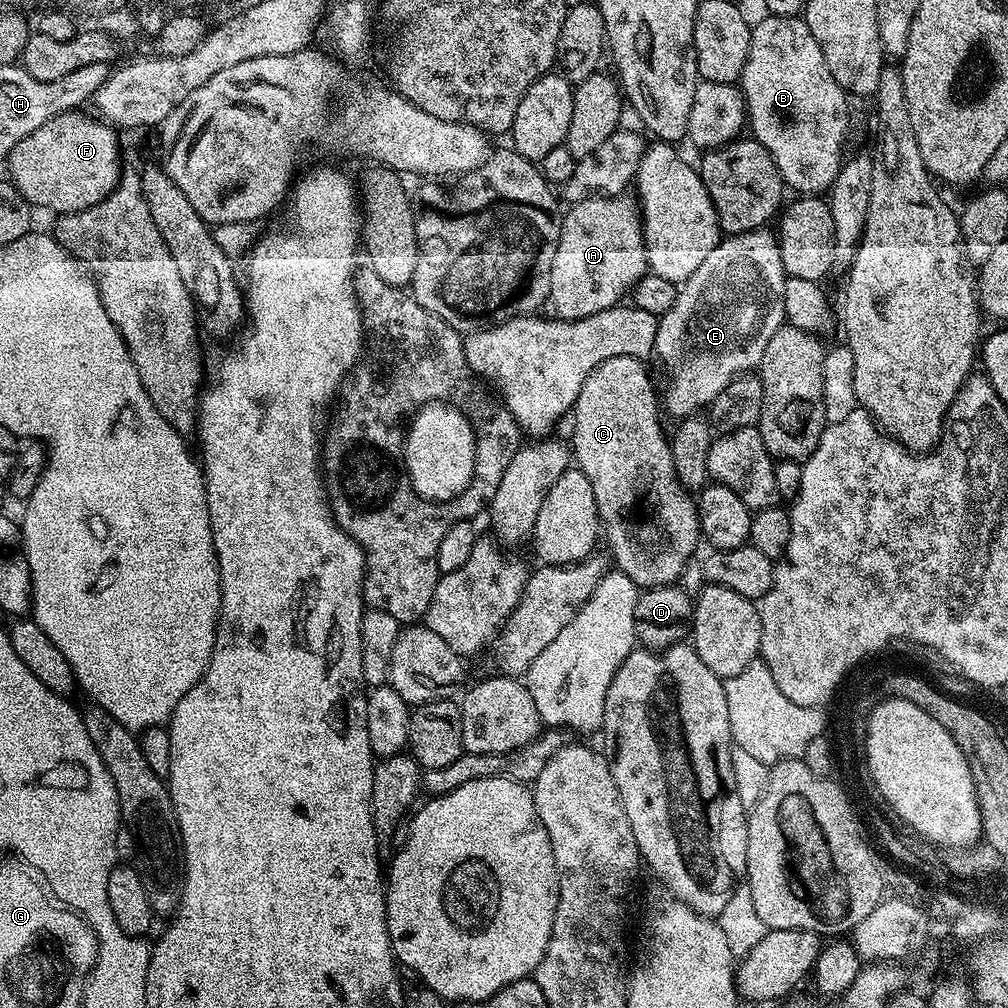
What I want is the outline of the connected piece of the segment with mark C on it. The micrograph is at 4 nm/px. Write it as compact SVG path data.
M619 356L618 358L606 358L606 362L602 362L602 366L595 368L590 374L590 378L586 378L586 382L582 382L582 390L576 399L574 415L577 418L577 426L575 426L574 436L570 440L571 447L574 449L575 467L580 468L582 474L586 474L586 478L590 478L590 486L594 486L594 498L598 504L602 536L605 541L608 539L609 550L607 549L607 551L610 553L615 567L626 573L640 590L677 583L681 579L684 568L697 555L695 554L696 547L702 544L698 504L693 493L684 488L682 482L678 482L678 474L674 468L674 458L672 457L672 445L666 432L664 436L664 428L660 425L662 408L658 403L658 388L652 385L652 376L648 373L648 366L645 361L633 356Z

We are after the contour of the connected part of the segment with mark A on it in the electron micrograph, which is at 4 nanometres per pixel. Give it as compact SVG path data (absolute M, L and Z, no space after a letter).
M593 194L586 197L584 200L577 200L571 205L572 209L563 213L563 220L561 222L560 241L558 242L558 254L554 254L554 270L550 274L550 294L548 299L550 301L550 308L553 308L555 315L562 320L581 320L592 314L598 314L607 308L617 307L621 303L620 300L629 295L632 289L636 287L643 276L649 275L650 269L648 266L648 259L646 258L646 250L644 249L644 226L640 209L637 201L631 195L599 195Z

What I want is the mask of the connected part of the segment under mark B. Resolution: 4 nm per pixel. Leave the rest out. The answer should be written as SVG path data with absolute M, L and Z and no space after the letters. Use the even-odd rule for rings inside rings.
M765 15L765 20L752 24L750 54L746 58L744 73L740 75L738 87L744 93L746 124L751 139L757 140L766 150L780 171L785 185L796 194L824 194L838 178L838 170L845 159L844 139L848 136L849 97L834 82L826 58L822 58L822 46L810 34L810 26L800 16Z

